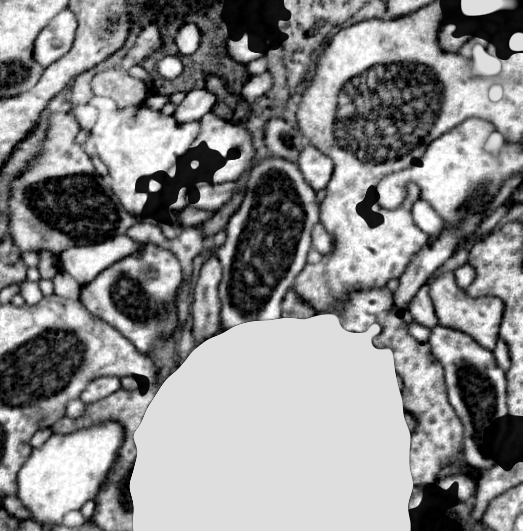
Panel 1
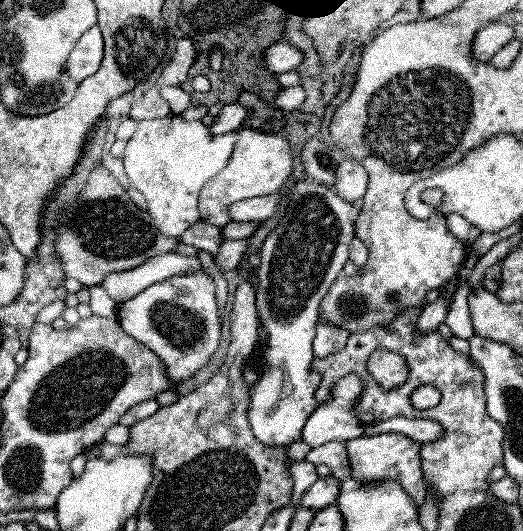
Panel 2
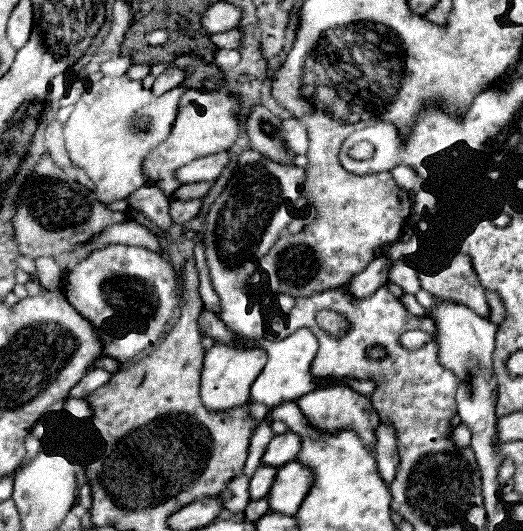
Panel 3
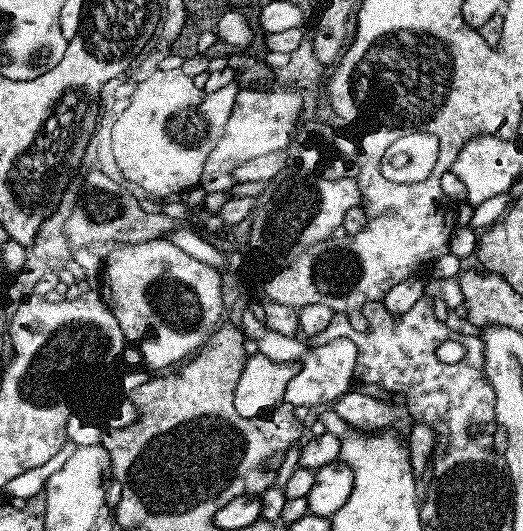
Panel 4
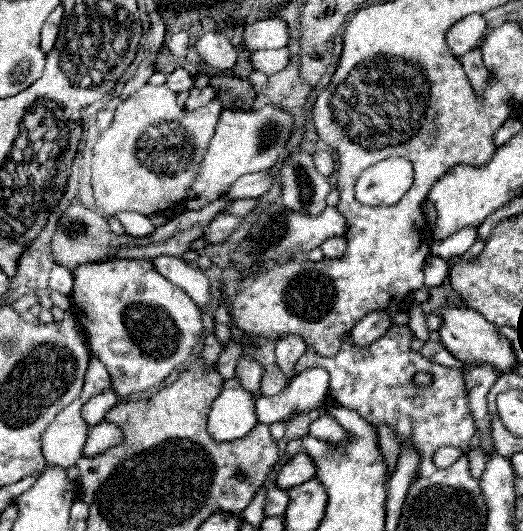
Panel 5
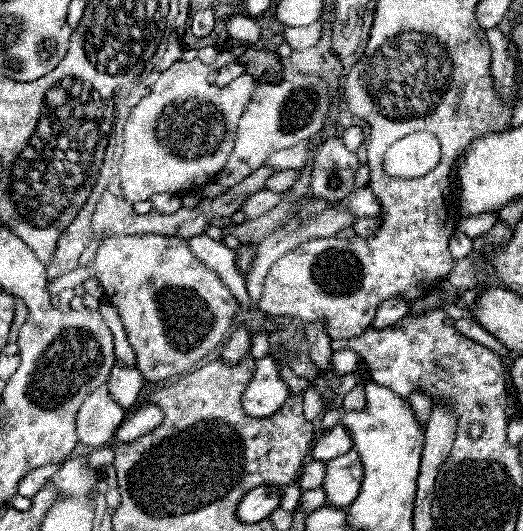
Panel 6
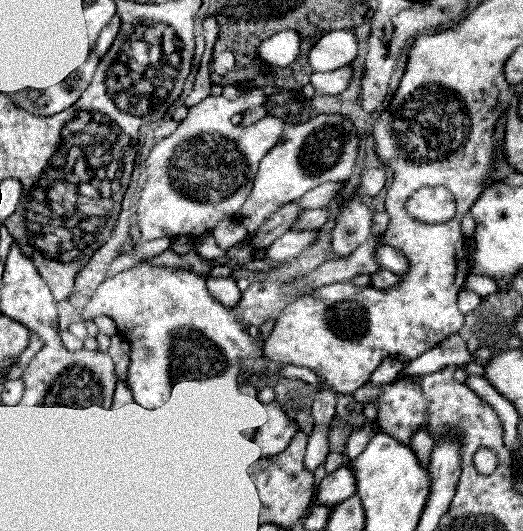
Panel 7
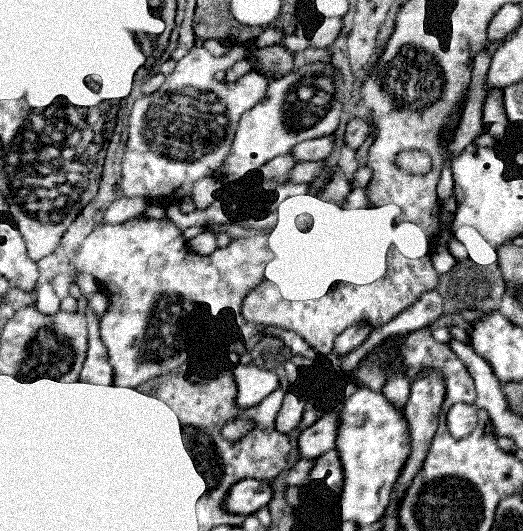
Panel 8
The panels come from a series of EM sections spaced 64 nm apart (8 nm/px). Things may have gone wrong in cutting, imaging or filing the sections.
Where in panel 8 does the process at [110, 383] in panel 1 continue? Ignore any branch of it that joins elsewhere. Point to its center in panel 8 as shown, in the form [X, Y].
[96, 377]

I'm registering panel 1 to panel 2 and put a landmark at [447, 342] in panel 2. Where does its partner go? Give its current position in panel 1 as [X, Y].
[411, 333]

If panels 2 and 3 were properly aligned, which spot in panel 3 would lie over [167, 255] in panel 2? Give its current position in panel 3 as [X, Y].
[109, 223]

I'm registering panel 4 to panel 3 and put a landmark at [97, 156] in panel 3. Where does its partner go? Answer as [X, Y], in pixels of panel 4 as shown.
[141, 156]

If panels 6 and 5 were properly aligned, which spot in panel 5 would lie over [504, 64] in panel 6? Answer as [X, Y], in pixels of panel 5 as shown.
[480, 91]

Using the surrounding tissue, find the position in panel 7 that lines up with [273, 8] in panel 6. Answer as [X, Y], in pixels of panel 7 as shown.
[296, 52]

